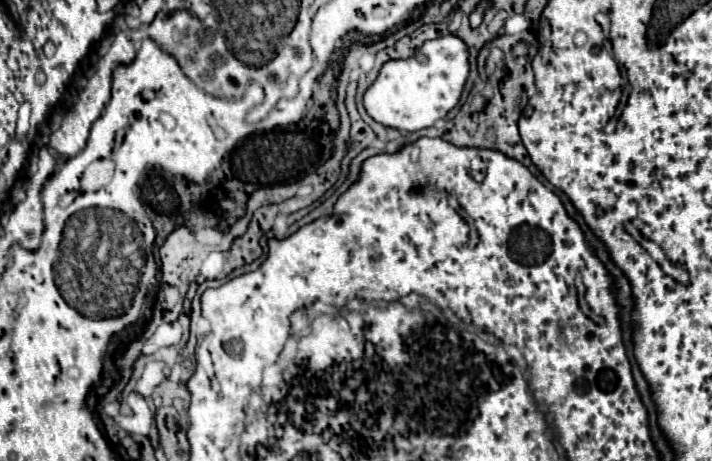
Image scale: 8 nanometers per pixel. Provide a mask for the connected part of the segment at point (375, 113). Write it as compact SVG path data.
M458 38L428 40L418 56L406 60L388 60L382 64L376 80L364 92L366 112L382 126L402 132L418 132L442 120L460 100L464 82L468 78L468 52L466 44Z

